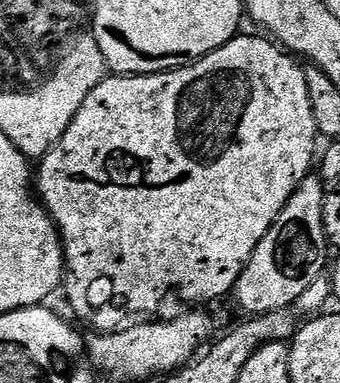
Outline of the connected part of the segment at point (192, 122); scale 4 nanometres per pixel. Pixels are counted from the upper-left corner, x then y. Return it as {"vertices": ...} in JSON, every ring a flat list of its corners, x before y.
{"vertices":[[243,35,231,39,198,62,187,67,177,67,175,71,161,71,159,75,106,77,88,94,82,109,78,109,74,121,70,121,64,136,39,160,38,170,34,175,34,187,40,202,60,230,60,239,64,242,62,291,63,294,68,294,68,303,72,306,73,313,86,326,93,327,93,332,111,333,121,330,137,317,159,316,156,314,159,313,160,306,175,291,182,302,192,303,188,305,208,305,204,303,222,298,227,291,229,294,235,288,238,277,242,277,254,249,258,249,258,241,266,237,274,221,278,221,286,201,290,201,296,186,313,170,314,160,318,155,318,132,305,68,300,68,301,64,291,54,281,50,275,42,267,38,255,39,252,35]]}

